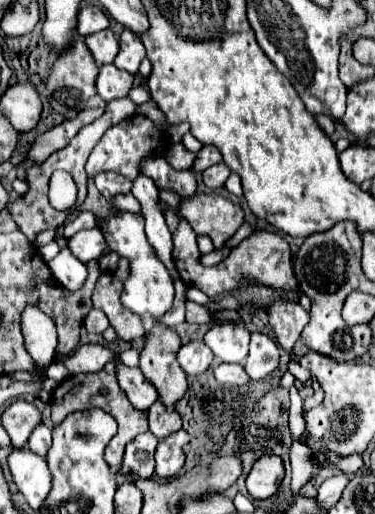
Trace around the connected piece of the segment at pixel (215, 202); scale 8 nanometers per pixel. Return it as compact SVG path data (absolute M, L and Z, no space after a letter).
M196 195L180 203L180 217L190 223L194 233L208 235L214 247L220 249L244 223L244 211L240 205L220 195Z

